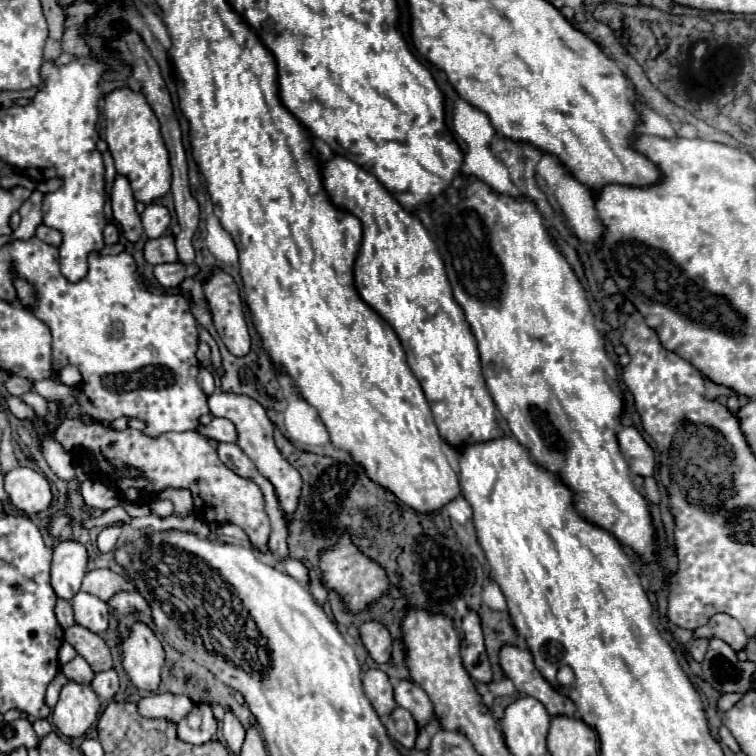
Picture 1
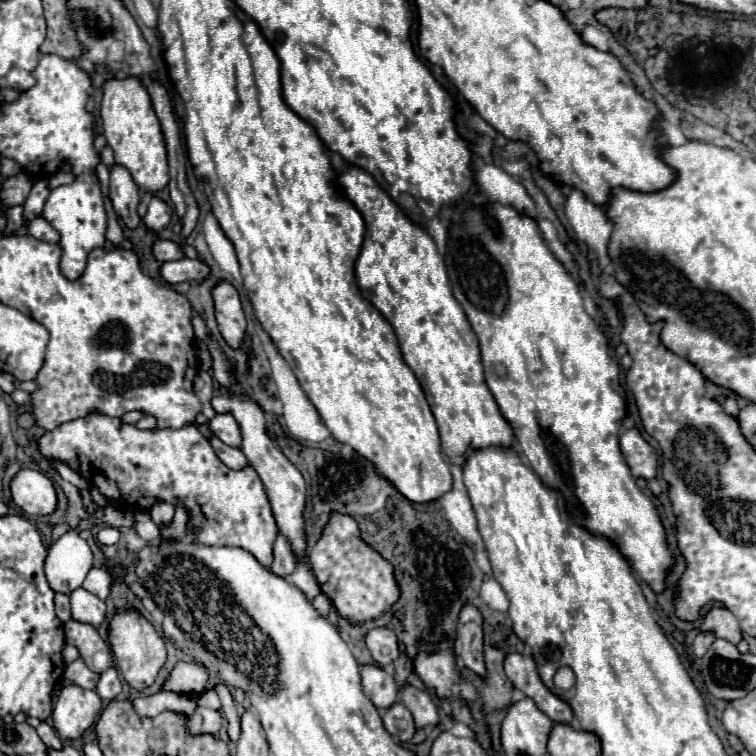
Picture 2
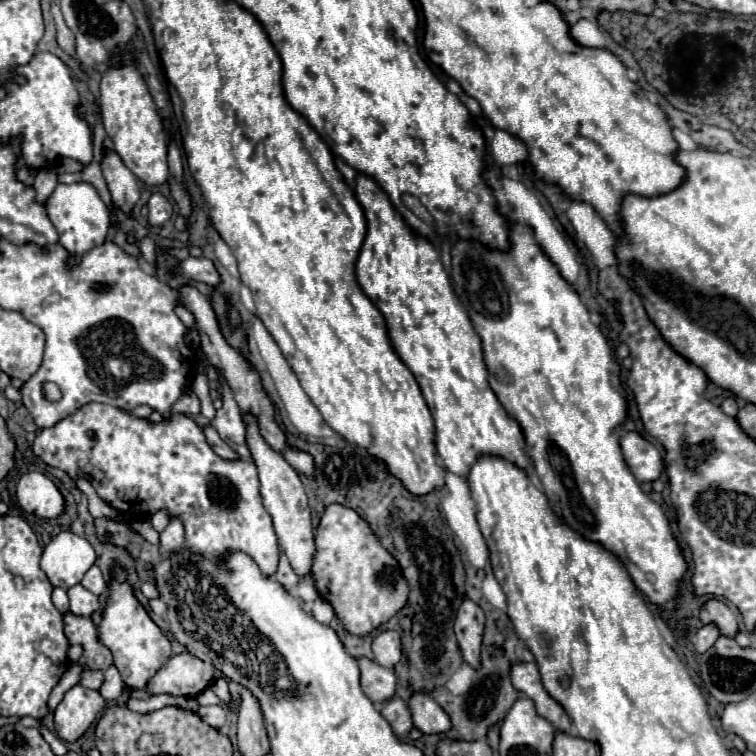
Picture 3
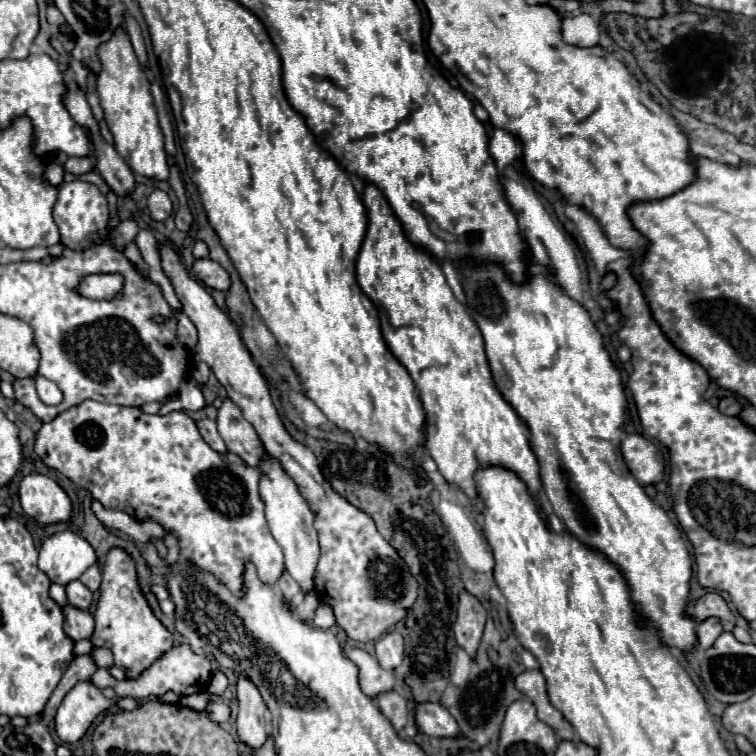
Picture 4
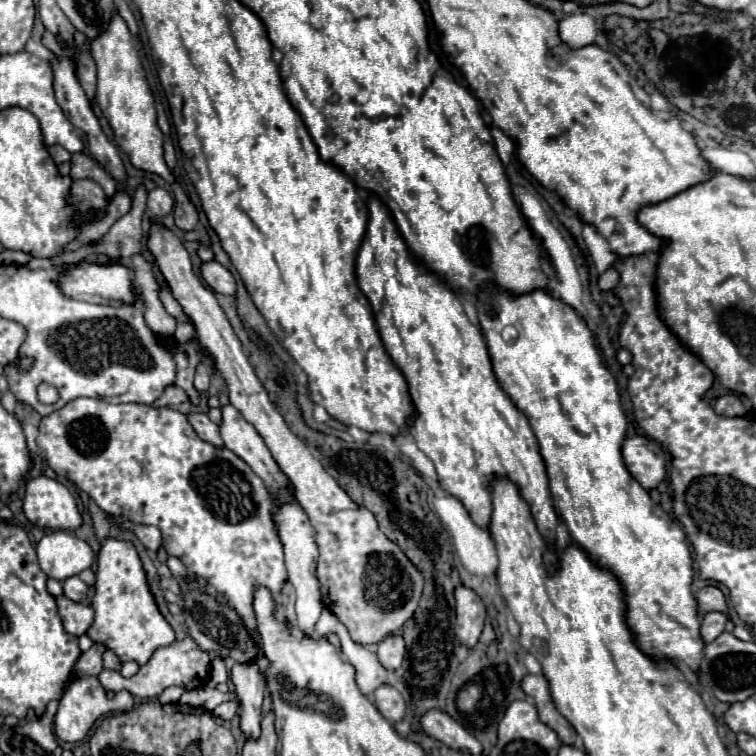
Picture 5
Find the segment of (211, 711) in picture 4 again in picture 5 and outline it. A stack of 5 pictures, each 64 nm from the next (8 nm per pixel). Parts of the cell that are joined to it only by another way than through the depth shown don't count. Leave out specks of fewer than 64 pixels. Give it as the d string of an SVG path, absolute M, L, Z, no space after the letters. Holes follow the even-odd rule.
M224 702L224 704L216 706L216 708L212 710L212 714L216 714L216 716L222 718L222 720L232 720L232 716L236 714L236 704L234 704L234 702Z

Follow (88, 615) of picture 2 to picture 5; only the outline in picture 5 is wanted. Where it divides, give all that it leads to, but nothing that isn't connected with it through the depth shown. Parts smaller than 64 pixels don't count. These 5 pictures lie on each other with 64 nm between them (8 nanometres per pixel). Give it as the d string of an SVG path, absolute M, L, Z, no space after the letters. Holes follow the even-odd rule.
M72 576L72 578L64 580L62 586L64 586L66 598L70 598L74 602L86 602L88 600L88 586L78 576Z

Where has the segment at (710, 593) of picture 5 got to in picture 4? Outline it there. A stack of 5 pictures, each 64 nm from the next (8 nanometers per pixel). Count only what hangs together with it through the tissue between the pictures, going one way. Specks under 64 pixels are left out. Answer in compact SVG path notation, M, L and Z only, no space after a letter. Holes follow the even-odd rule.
M706 594L706 596L702 596L702 598L694 604L694 610L696 610L694 616L696 616L700 622L702 622L702 620L708 620L710 616L716 616L716 618L722 622L722 626L724 626L726 632L732 632L734 626L736 626L736 618L734 618L734 614L730 612L728 604L722 600L720 594Z

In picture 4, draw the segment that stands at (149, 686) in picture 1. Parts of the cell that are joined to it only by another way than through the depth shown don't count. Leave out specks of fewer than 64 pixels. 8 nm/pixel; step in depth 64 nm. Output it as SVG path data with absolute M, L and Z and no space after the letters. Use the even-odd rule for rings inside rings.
M120 548L110 550L106 556L102 570L100 602L94 618L96 630L90 638L92 644L110 648L114 654L114 666L122 668L126 672L126 678L138 678L146 668L150 668L162 654L166 654L172 648L172 634L152 614L150 606L140 594L134 562Z

